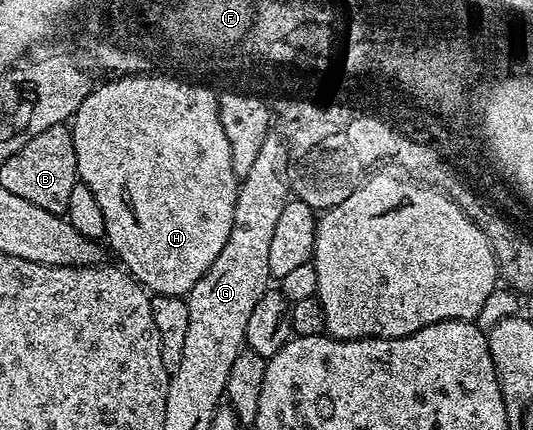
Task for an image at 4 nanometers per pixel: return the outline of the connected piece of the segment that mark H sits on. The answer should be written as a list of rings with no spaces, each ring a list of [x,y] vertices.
[[[138,75],[116,77],[104,80],[104,85],[96,84],[91,93],[77,107],[75,116],[69,122],[73,135],[73,151],[77,151],[77,171],[79,181],[93,191],[97,204],[101,206],[101,215],[105,215],[103,237],[111,244],[113,252],[119,256],[118,264],[130,273],[144,289],[155,295],[173,295],[183,297],[213,267],[213,259],[221,255],[221,247],[229,239],[229,231],[235,226],[235,204],[239,194],[240,178],[233,171],[233,155],[229,153],[229,139],[225,139],[225,130],[221,127],[219,98],[216,90],[206,89],[203,85],[194,85],[194,80],[178,81],[175,75]]]

